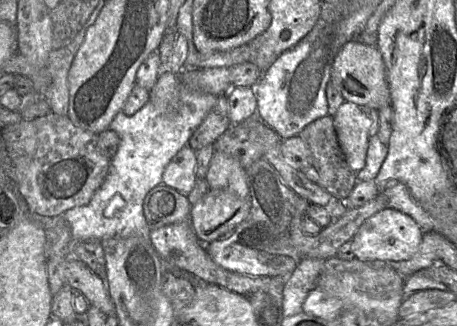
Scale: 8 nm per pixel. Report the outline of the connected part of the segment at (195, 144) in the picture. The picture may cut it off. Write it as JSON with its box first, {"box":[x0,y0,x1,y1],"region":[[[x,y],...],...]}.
{"box":[188,94,232,151],"region":[[[227,94],[216,97],[217,103],[189,139],[188,146],[194,151],[214,144],[232,125],[228,116]]]}

